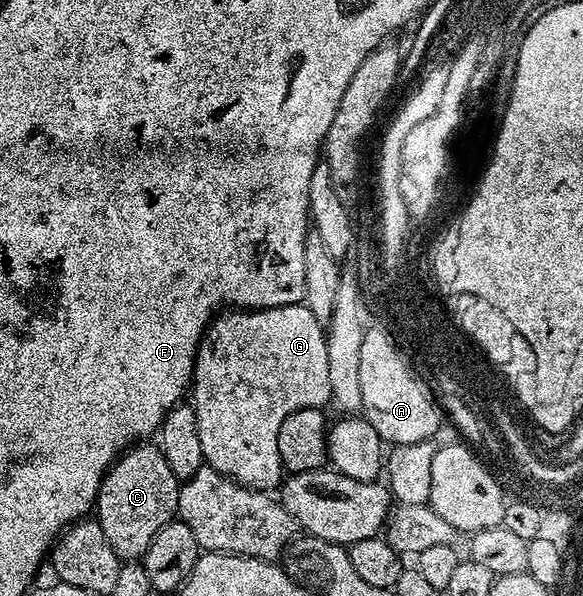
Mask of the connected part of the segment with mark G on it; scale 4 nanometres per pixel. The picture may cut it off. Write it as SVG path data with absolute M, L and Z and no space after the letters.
M304 303L264 310L225 310L210 320L197 348L197 359L193 362L191 403L195 410L195 422L199 426L199 446L203 446L205 464L214 468L219 475L228 476L233 483L240 484L242 488L254 488L256 492L272 493L280 489L283 483L283 469L279 458L279 426L283 426L283 418L287 418L287 414L295 414L295 410L304 408L324 409L330 401L331 377L327 374L327 332L322 321L317 320L313 311L306 308Z

